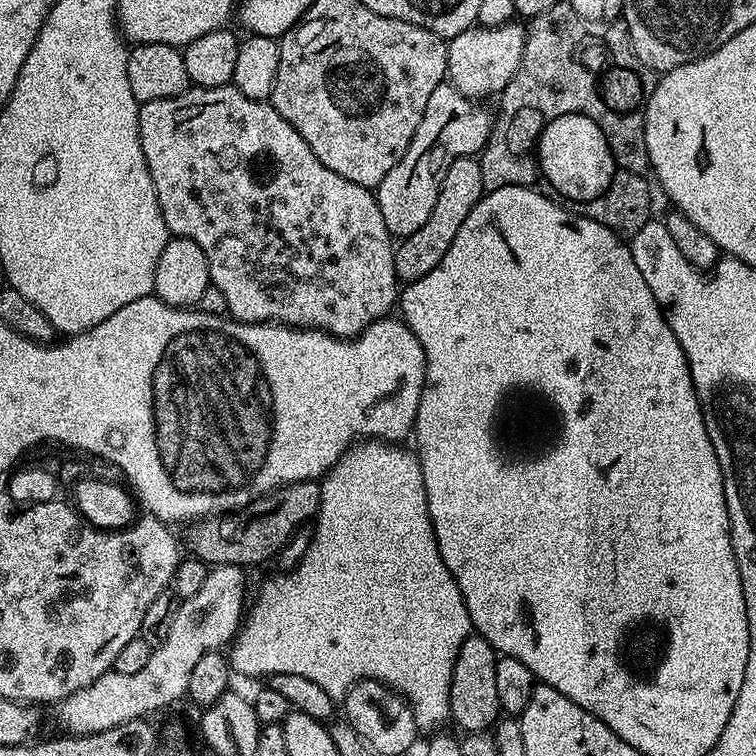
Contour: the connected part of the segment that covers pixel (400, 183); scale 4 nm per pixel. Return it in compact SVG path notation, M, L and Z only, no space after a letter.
M447 82L439 84L434 94L430 94L426 114L422 114L422 122L418 122L418 130L406 154L402 154L394 170L390 170L374 190L378 210L382 210L382 222L386 222L386 230L393 238L414 234L414 230L430 218L430 210L434 210L434 202L438 202L442 178L446 178L446 170L450 170L458 158L475 157L483 151L491 134L493 117L488 116L480 104L483 103L464 96Z

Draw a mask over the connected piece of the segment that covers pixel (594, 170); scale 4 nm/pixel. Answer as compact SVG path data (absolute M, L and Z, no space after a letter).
M581 117L556 119L547 127L539 142L538 167L542 180L565 201L598 198L618 171L604 135L590 123L590 118Z

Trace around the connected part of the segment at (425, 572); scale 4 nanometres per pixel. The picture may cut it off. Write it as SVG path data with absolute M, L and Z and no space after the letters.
M364 438L359 442L353 443L352 447L344 453L344 457L338 461L338 463L331 468L329 472L325 472L322 479L319 481L320 485L320 510L314 517L314 525L316 524L316 533L312 536L312 541L306 544L304 548L304 557L302 562L297 568L292 569L291 572L280 572L272 576L264 585L260 588L260 593L255 596L250 604L250 611L247 613L246 619L243 621L242 627L236 634L234 641L230 646L230 667L233 673L239 674L240 672L244 676L265 676L265 678L271 678L278 674L298 674L302 678L310 678L310 682L315 682L318 686L322 686L322 690L326 690L326 694L330 694L330 698L334 702L343 701L346 693L352 689L359 680L378 680L381 684L387 684L388 687L393 688L395 692L399 692L405 700L408 701L408 705L412 708L414 714L414 722L417 729L428 731L428 734L435 733L445 723L449 723L452 711L450 710L450 682L452 681L452 675L454 674L454 662L458 658L460 653L460 647L462 642L466 642L468 636L473 635L474 629L470 622L470 614L466 610L466 602L462 598L462 590L458 590L458 586L454 582L454 578L450 574L450 570L446 570L446 562L442 562L442 554L438 550L438 542L436 541L436 535L434 534L434 526L432 525L432 519L428 513L428 499L426 498L426 486L424 485L424 479L422 478L422 470L420 469L419 459L411 451L407 452L406 449L400 448L399 443L389 442L386 440L378 440L375 438Z

